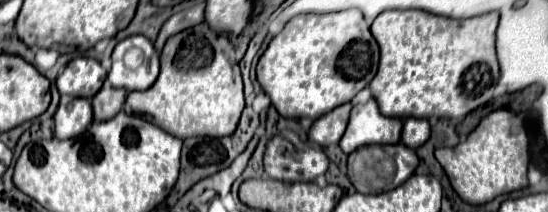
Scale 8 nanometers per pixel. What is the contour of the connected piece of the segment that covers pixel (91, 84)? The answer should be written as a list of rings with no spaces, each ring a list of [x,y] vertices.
[[[77,57],[69,61],[65,71],[57,77],[57,89],[65,95],[91,99],[101,89],[105,77],[107,71],[101,67],[99,61],[91,57]]]

